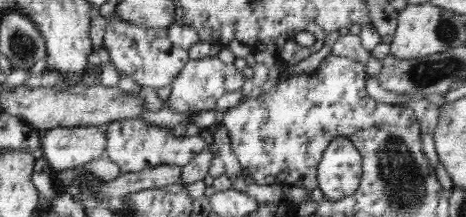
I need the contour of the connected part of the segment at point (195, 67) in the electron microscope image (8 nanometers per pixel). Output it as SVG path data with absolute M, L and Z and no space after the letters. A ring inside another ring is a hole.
M207 56L200 60L190 59L172 82L172 92L168 98L169 108L176 113L195 114L202 110L213 110L217 100L224 94L240 92L243 98L249 98L256 92L253 80L244 78L242 70L233 64L226 64L217 56Z

